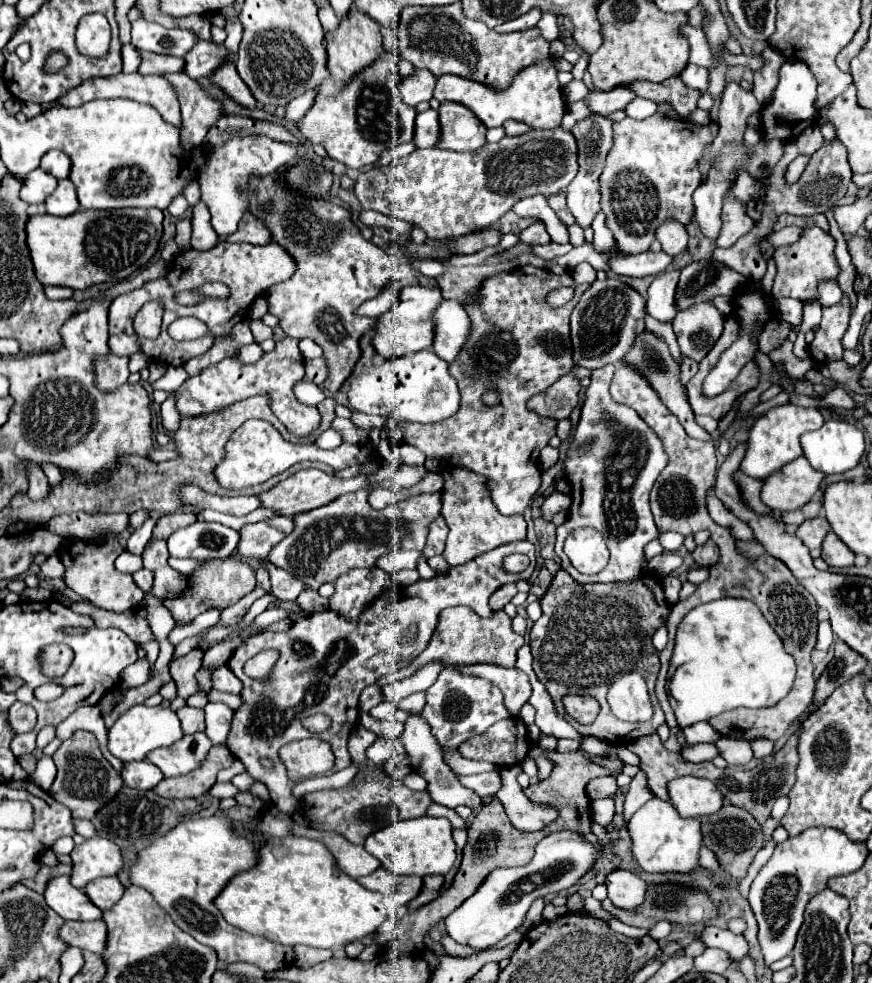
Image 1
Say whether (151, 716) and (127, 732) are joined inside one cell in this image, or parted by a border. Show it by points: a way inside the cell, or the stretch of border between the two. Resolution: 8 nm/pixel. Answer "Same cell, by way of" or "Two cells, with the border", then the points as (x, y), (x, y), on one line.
Same cell, by way of (139, 724)

